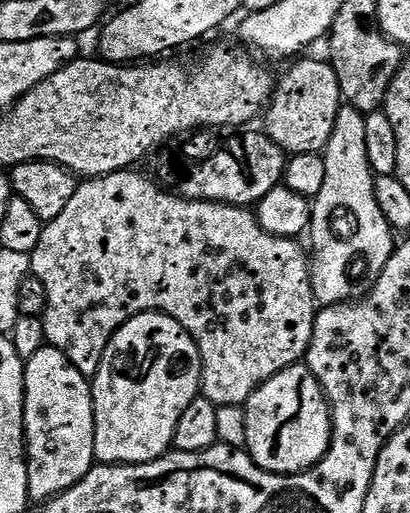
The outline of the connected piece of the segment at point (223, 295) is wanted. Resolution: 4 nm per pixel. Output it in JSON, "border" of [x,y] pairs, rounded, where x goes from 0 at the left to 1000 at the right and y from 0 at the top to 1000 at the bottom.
{"border":[[[302,331],[295,335],[278,335],[263,343],[237,343],[229,347],[205,349],[200,357],[185,365],[178,386],[168,386],[168,402],[159,402],[159,409],[149,409],[149,417],[139,417],[139,425],[112,431],[100,464],[90,472],[83,491],[73,493],[76,526],[83,544],[100,548],[100,552],[110,558],[110,573],[115,575],[115,600],[105,606],[100,618],[105,626],[105,653],[112,669],[122,673],[122,676],[156,686],[156,690],[161,690],[168,698],[168,706],[178,706],[178,713],[188,713],[188,721],[195,729],[222,737],[229,735],[232,725],[241,719],[241,708],[251,704],[251,692],[266,674],[271,653],[278,651],[278,647],[283,647],[283,643],[288,643],[317,616],[332,616],[339,608],[398,608],[407,616],[420,616],[420,620],[427,622],[427,626],[437,630],[437,634],[441,634],[446,641],[480,667],[485,688],[495,700],[495,754],[490,758],[493,778],[520,784],[527,791],[568,791],[571,788],[585,791],[600,789],[602,778],[607,778],[610,772],[649,745],[649,741],[666,737],[685,721],[695,721],[705,715],[705,712],[732,708],[732,704],[746,696],[749,678],[759,671],[759,653],[763,651],[768,612],[773,606],[773,587],[768,575],[763,573],[763,565],[759,563],[759,519],[754,513],[751,493],[744,489],[741,478],[739,483],[729,478],[732,470],[727,466],[705,460],[668,460],[666,456],[646,450],[639,441],[632,439],[629,419],[624,419],[620,411],[605,409],[600,404],[576,402],[568,398],[529,398],[522,390],[461,390],[451,382],[434,380],[424,372],[390,363],[376,349],[368,353],[363,345],[346,343],[344,337],[329,333],[339,331]]]}

